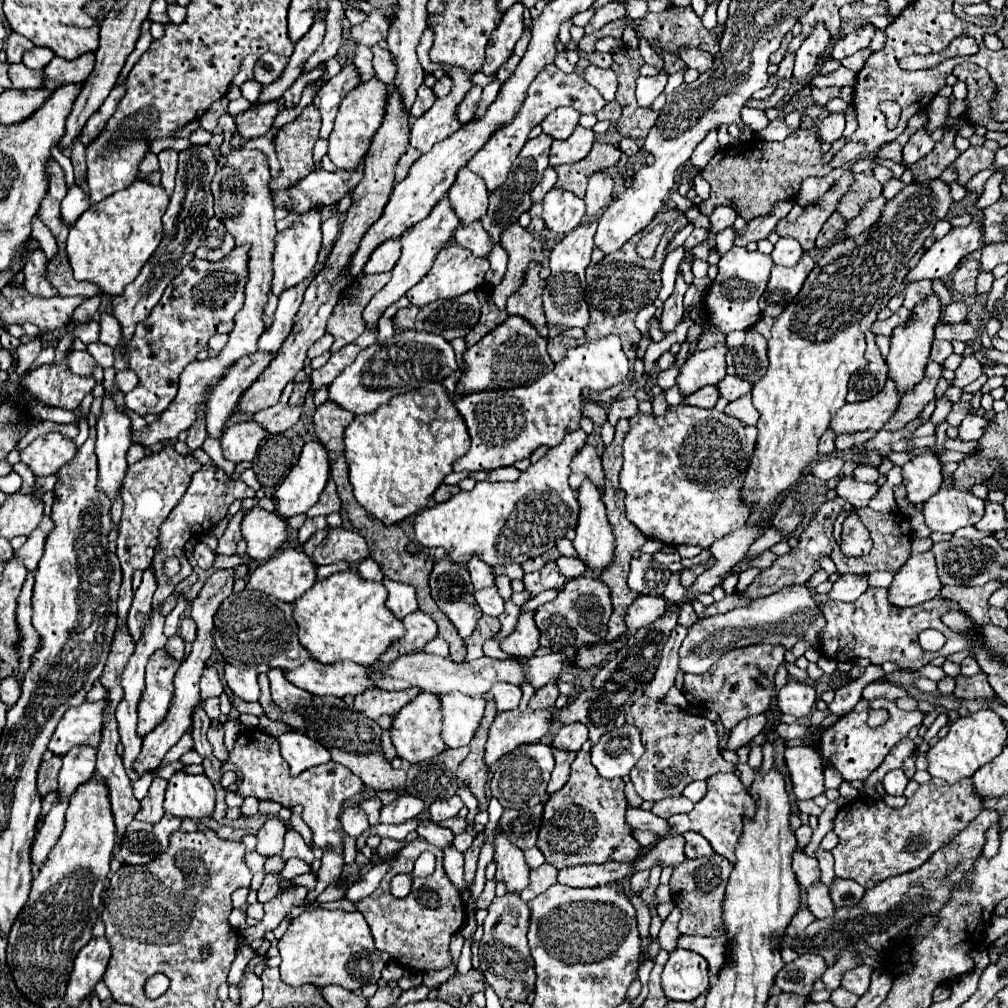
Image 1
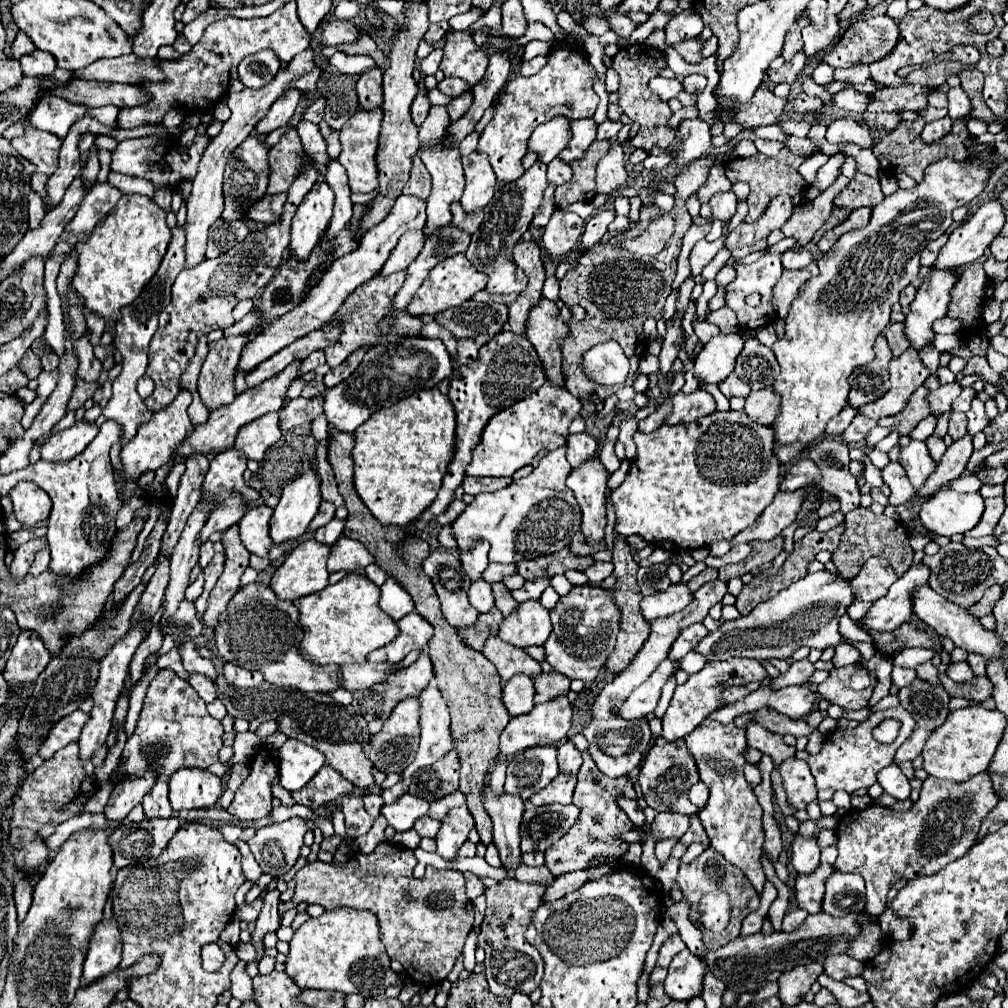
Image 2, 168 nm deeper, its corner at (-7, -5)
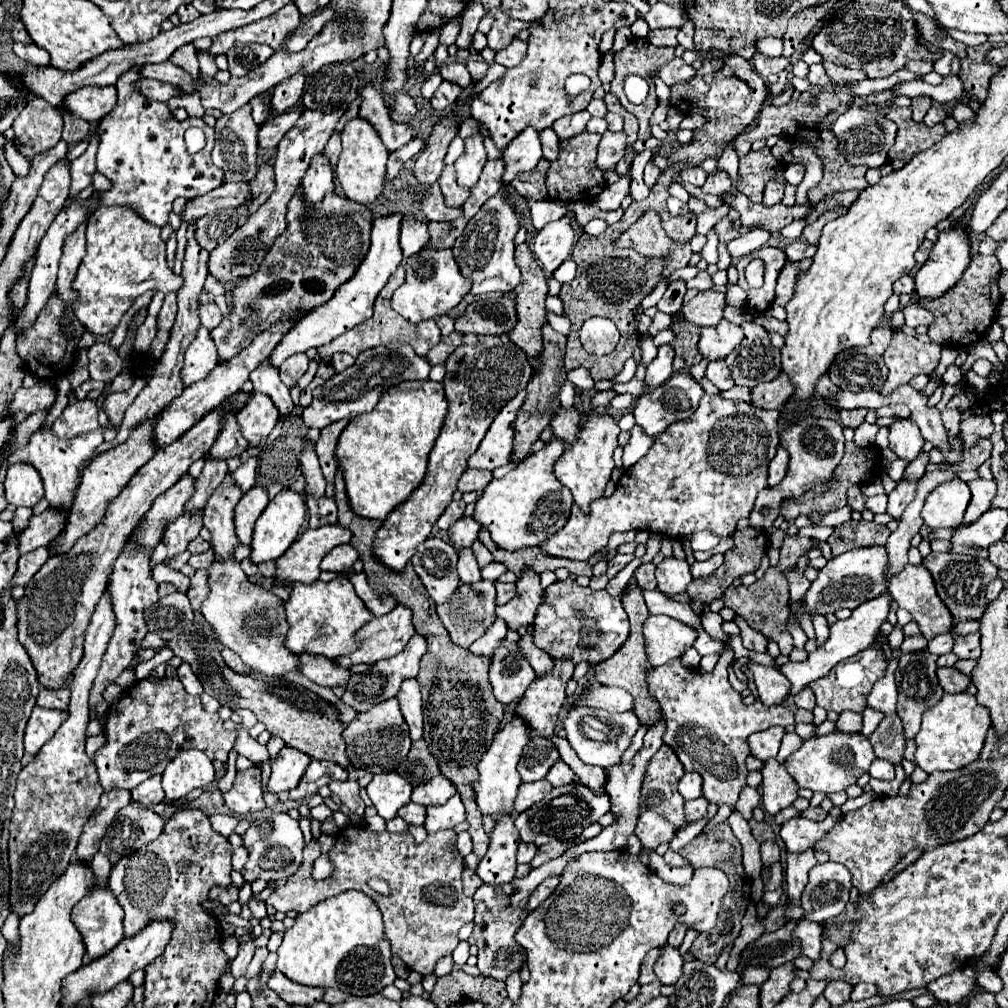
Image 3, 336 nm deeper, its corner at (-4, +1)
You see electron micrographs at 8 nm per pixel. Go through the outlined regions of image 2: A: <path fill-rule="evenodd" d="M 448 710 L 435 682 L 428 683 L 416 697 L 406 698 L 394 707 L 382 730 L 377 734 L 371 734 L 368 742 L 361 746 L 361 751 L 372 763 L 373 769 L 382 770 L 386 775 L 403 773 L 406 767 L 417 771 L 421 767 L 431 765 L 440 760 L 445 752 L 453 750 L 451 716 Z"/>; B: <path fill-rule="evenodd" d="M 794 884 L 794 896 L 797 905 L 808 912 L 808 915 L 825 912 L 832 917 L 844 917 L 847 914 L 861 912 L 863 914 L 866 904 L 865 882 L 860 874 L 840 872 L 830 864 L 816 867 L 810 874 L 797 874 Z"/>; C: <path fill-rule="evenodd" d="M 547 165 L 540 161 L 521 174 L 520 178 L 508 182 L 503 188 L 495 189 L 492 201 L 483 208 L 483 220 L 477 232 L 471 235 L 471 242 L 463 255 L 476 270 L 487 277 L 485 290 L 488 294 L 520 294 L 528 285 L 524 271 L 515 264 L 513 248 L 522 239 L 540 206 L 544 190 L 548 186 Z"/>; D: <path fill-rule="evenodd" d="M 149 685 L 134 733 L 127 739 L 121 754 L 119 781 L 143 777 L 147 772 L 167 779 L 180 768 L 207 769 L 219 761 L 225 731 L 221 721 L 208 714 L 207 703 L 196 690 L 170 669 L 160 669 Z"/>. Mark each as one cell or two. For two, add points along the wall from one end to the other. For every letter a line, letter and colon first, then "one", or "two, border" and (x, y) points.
A: two, border (416, 697), (418, 702), (419, 739), (414, 758), (409, 766)
B: two, border (834, 869), (823, 882), (823, 895), (820, 899), (821, 910)
C: one
D: one

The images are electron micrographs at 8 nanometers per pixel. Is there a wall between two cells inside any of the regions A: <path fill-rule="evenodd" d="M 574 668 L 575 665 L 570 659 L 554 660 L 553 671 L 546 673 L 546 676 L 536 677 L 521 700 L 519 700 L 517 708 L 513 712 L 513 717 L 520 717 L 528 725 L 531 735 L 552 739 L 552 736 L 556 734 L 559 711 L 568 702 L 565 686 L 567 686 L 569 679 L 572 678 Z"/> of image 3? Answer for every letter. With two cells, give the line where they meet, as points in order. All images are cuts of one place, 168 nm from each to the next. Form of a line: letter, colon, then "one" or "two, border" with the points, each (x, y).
A: one

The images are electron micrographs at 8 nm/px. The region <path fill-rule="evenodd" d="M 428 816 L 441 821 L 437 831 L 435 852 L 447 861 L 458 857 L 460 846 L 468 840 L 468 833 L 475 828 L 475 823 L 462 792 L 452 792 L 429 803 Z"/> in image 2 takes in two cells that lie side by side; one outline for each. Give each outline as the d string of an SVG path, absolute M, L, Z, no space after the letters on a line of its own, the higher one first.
M460 791L452 792L452 794L447 794L444 797L429 803L427 815L435 818L435 820L441 821L451 808L462 805L465 805L464 794Z
M465 805L451 808L441 819L440 830L437 831L435 852L447 861L458 857L460 846L468 840L468 833L475 828L475 823L468 807Z

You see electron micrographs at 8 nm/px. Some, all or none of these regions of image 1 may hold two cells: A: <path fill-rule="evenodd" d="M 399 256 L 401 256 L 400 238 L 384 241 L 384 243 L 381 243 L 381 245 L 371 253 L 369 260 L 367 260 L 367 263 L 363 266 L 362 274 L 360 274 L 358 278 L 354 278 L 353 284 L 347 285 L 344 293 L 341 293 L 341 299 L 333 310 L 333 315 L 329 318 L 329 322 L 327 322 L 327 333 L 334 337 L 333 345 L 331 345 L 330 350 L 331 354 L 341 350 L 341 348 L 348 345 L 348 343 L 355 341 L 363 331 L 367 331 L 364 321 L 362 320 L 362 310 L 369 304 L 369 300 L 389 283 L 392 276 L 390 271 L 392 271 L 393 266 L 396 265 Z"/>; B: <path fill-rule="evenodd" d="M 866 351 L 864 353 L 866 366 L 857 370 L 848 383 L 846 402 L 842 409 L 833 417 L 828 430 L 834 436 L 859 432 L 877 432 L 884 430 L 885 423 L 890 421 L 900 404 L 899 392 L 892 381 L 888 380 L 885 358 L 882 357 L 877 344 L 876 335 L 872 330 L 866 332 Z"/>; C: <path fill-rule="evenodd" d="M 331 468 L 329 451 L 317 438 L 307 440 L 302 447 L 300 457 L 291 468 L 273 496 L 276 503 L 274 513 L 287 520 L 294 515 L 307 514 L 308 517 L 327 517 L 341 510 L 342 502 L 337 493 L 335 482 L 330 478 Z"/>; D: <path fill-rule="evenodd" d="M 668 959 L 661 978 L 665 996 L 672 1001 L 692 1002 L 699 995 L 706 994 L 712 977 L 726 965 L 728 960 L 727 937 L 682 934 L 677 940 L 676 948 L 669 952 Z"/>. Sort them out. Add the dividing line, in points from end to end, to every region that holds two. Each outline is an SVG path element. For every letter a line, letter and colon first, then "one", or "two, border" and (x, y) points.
A: two, border (389, 272), (375, 273), (362, 274)
B: two, border (887, 379), (881, 390), (871, 398), (859, 402), (846, 402)
C: two, border (330, 478), (316, 502), (306, 513)
D: two, border (676, 948), (686, 948), (700, 954), (707, 963), (711, 977)

